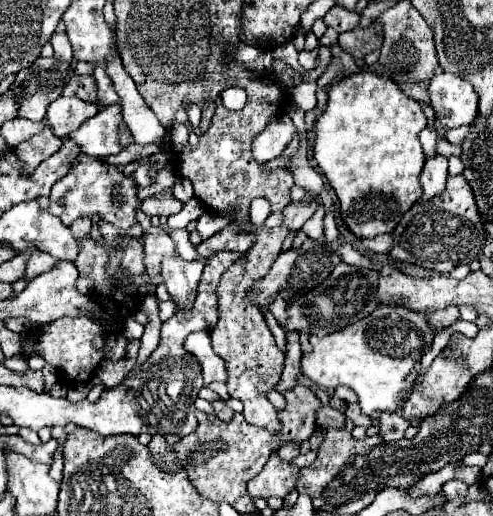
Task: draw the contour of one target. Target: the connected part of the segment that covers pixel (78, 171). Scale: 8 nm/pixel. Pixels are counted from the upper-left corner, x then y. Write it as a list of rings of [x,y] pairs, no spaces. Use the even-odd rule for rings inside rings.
[[[87,154],[77,156],[77,166],[55,186],[49,194],[49,212],[59,216],[65,226],[71,226],[79,216],[93,216],[95,212],[105,214],[105,220],[127,232],[137,220],[135,210],[141,206],[137,198],[137,186],[123,174],[121,168],[109,166],[103,158],[87,158]]]

